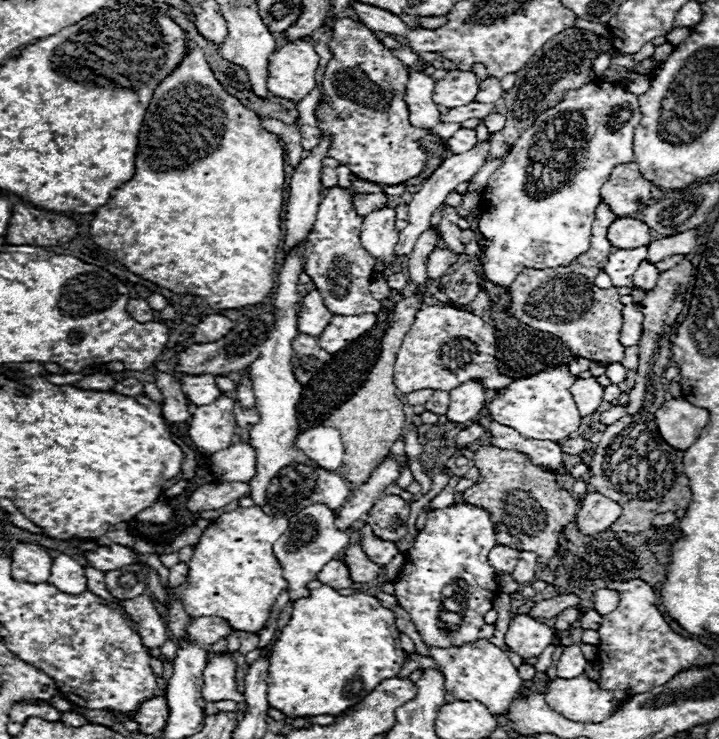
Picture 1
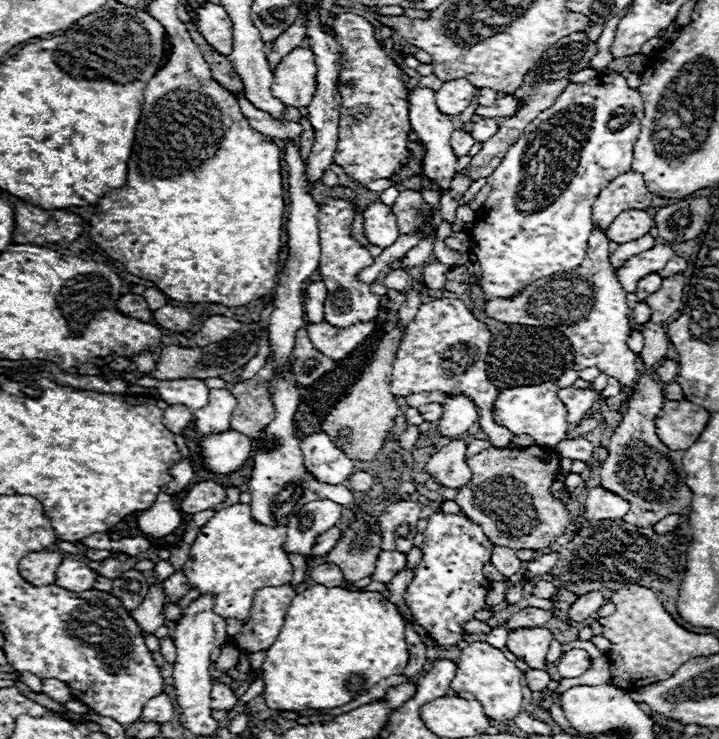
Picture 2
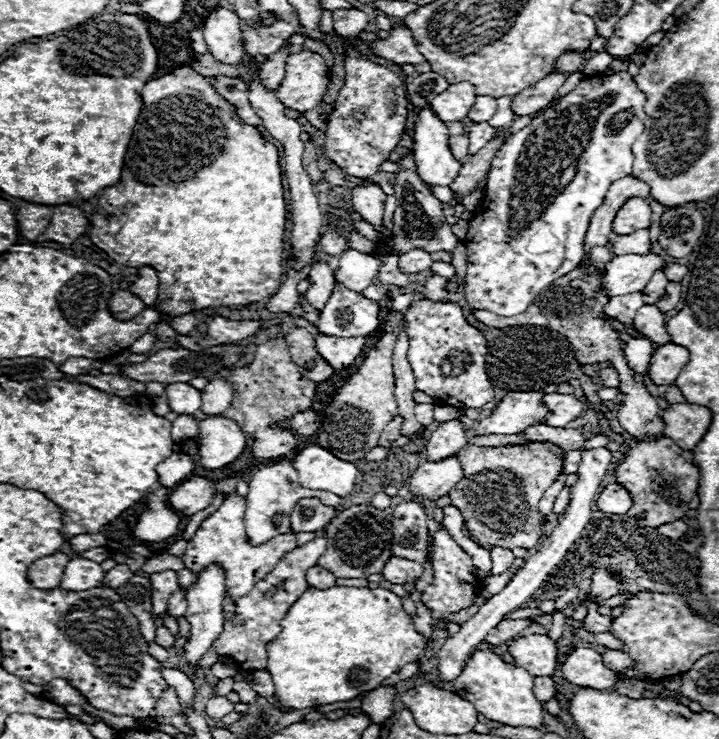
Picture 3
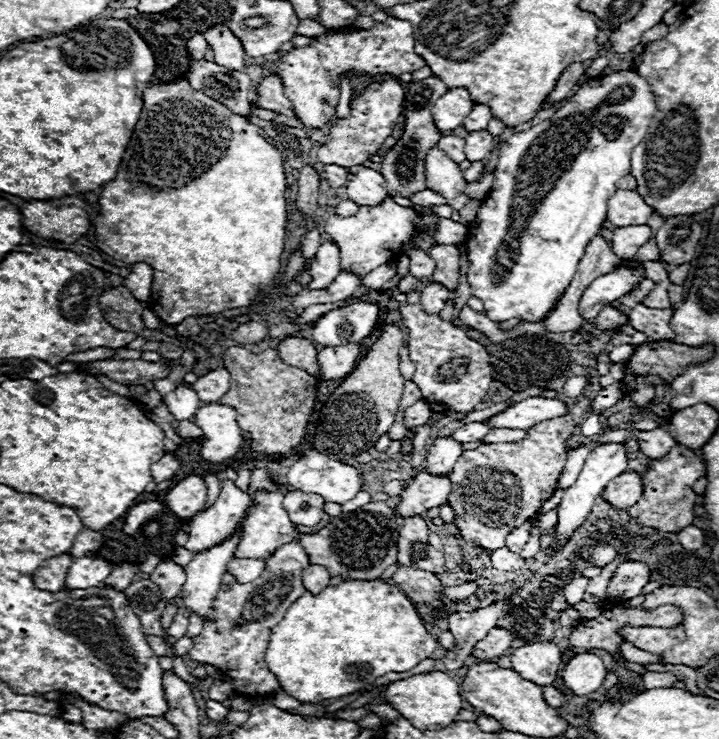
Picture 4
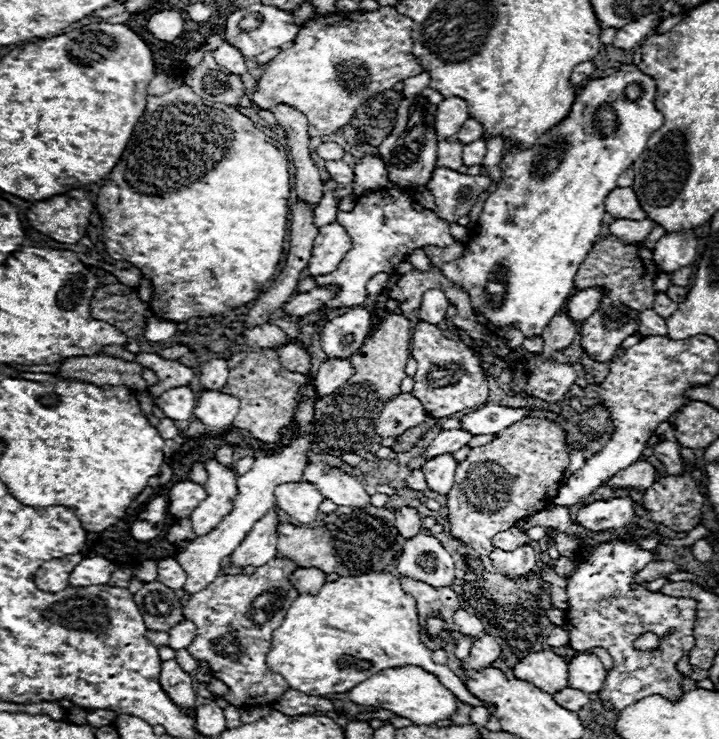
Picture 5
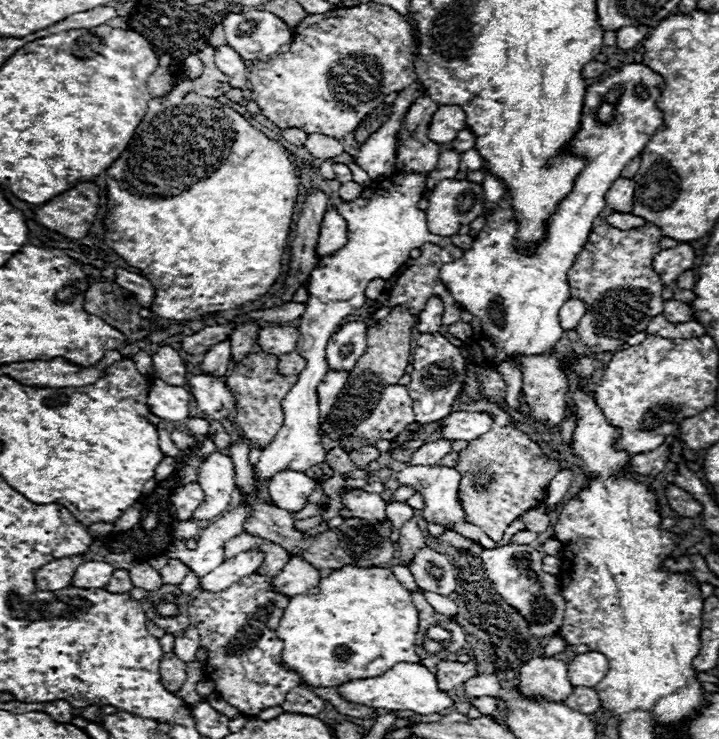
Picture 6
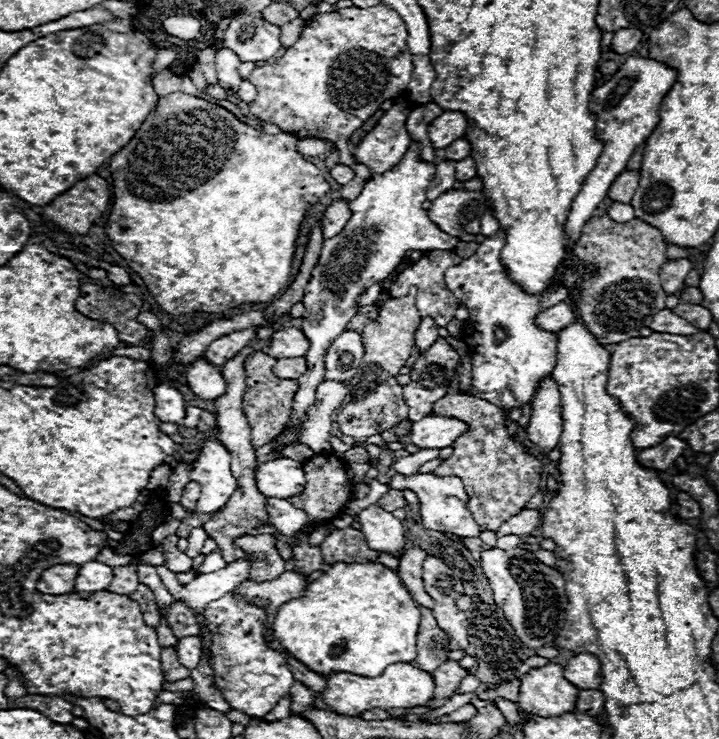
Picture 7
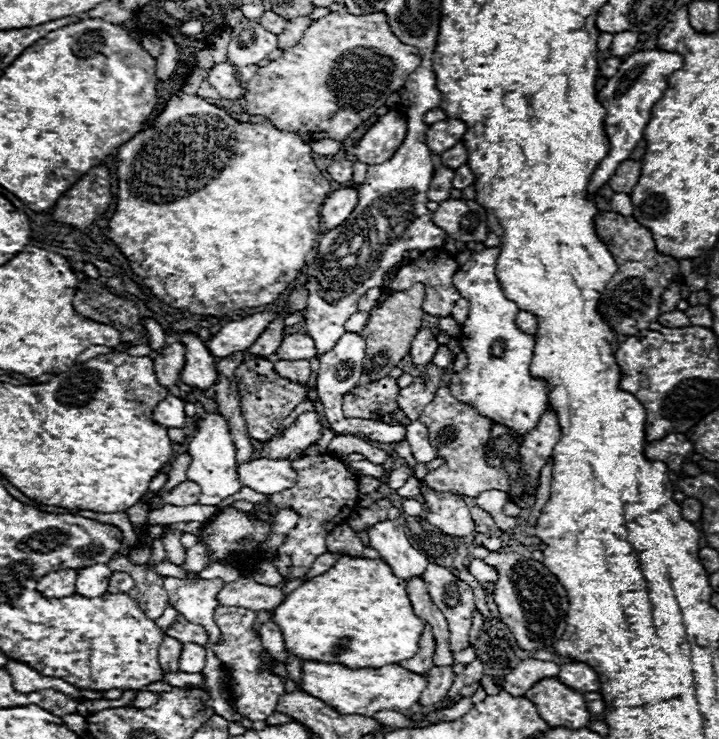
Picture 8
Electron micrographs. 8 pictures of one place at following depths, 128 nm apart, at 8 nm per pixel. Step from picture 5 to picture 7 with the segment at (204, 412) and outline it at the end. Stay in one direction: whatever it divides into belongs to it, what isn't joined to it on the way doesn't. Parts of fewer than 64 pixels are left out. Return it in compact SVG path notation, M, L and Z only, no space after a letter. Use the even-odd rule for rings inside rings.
M204 358L192 362L192 366L186 370L186 380L190 390L202 400L216 400L226 392L226 382L220 370L208 364Z

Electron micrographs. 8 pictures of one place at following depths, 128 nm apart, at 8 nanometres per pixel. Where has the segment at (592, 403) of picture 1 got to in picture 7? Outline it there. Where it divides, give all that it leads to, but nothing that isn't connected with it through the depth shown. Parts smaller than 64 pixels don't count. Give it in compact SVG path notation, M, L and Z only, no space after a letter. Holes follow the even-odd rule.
M428 416L420 422L412 422L412 444L418 448L446 448L458 436L468 430L468 424L458 418L444 418L444 416Z

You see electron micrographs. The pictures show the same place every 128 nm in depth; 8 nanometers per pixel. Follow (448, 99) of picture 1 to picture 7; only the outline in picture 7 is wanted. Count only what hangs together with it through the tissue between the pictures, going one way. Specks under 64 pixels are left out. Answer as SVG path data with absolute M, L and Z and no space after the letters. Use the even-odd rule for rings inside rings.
M444 110L440 118L434 118L428 124L428 138L434 148L446 148L464 134L466 134L466 116L454 110Z

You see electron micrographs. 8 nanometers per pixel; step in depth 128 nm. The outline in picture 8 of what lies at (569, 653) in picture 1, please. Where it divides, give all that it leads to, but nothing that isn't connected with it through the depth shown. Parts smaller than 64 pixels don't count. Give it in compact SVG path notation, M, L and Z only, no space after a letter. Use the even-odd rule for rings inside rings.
M570 662L560 666L560 674L558 674L560 682L570 686L572 690L578 690L582 694L586 692L598 692L600 690L600 678L598 674L586 664L586 662Z

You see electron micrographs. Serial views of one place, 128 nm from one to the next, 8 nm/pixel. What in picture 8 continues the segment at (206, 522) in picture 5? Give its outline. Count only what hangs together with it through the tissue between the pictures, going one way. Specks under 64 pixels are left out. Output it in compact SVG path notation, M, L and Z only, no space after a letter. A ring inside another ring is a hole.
M216 412L206 414L200 420L200 426L188 444L188 454L192 456L192 462L188 466L186 476L188 476L188 480L196 482L202 488L202 494L200 494L202 506L218 506L224 498L240 492L242 484L236 474L236 448L230 440L228 426L220 414L216 414Z

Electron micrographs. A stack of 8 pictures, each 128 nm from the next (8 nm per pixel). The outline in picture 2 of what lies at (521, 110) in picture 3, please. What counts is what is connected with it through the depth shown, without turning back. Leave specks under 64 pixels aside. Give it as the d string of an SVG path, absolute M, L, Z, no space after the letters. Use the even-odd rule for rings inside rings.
M506 96L506 98L500 98L496 104L492 104L490 108L488 106L478 106L474 110L474 114L482 116L482 118L498 118L498 116L512 116L516 114L518 110L518 102L514 96Z

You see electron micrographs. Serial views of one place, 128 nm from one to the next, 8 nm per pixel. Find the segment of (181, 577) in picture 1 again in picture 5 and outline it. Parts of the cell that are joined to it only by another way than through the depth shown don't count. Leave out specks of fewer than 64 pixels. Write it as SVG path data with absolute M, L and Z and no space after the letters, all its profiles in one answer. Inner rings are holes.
M186 618L182 622L176 624L176 628L172 628L168 632L168 646L174 648L174 650L180 650L180 648L188 648L190 642L194 640L196 636L196 626L192 622L188 622Z

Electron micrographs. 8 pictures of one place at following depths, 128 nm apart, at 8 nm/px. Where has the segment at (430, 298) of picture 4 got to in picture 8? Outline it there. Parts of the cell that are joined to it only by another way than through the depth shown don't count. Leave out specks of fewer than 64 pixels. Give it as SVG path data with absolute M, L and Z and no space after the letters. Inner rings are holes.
M422 328L416 334L416 338L412 342L412 348L410 348L412 362L418 364L418 366L426 366L432 360L432 356L436 354L436 346L438 346L438 342L436 342L436 336L432 334L432 330Z

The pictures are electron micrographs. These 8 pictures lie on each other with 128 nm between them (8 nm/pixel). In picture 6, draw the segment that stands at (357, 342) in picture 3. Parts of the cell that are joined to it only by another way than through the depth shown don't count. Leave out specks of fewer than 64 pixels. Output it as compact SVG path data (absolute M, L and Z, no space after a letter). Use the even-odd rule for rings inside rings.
M328 370L324 380L320 382L320 386L318 386L318 402L320 402L322 422L324 422L324 416L330 412L332 404L336 402L336 396L344 388L346 380L348 380L348 372L344 372L344 370Z

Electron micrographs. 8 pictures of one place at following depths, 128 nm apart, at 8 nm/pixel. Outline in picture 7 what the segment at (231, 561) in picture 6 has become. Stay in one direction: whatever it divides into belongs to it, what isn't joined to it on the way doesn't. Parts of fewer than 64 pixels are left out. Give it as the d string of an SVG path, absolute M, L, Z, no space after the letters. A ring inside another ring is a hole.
M240 558L222 570L198 574L188 586L180 586L176 574L172 574L166 566L156 566L156 572L176 600L184 600L194 612L204 612L208 602L222 598L250 576L250 560Z

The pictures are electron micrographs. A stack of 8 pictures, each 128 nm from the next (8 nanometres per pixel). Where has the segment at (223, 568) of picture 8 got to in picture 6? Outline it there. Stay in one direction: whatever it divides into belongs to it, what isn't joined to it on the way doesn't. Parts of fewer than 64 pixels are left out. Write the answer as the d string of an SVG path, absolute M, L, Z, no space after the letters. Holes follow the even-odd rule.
M242 500L236 508L228 510L218 520L214 520L206 528L202 528L202 534L200 534L194 550L184 546L184 542L174 540L168 546L166 558L178 558L198 578L204 578L206 574L210 574L214 568L218 568L224 562L224 552L222 552L224 544L230 538L246 532L244 522L246 522L248 514L250 514L250 506Z

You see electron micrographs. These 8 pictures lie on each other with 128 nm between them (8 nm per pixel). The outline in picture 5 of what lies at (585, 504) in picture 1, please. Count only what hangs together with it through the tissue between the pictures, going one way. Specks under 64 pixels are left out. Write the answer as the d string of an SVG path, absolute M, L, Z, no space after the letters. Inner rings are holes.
M638 460L632 466L620 470L616 476L608 480L610 488L634 488L634 490L646 490L656 482L656 470L644 462Z

